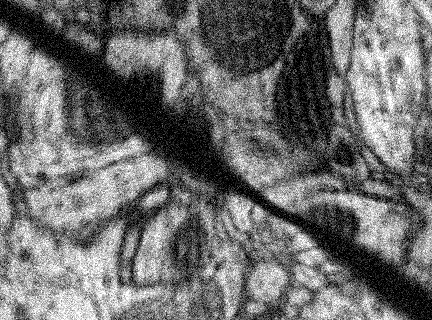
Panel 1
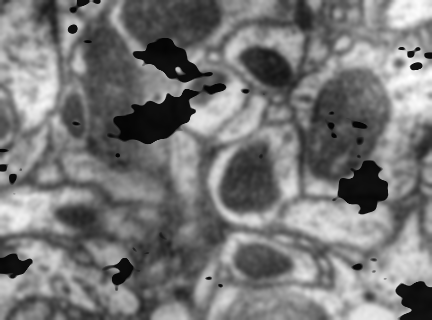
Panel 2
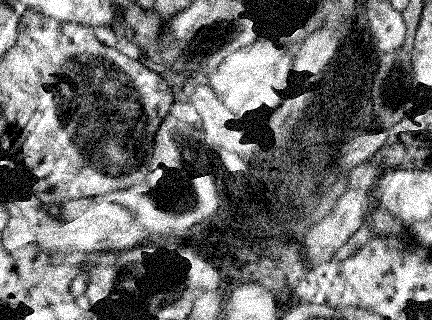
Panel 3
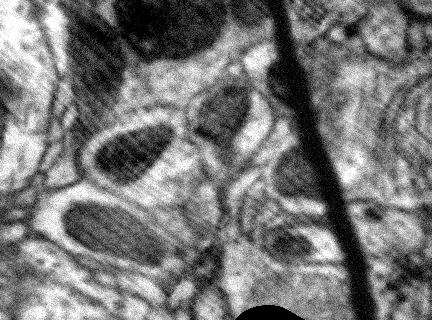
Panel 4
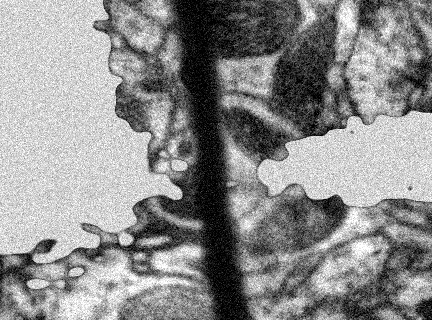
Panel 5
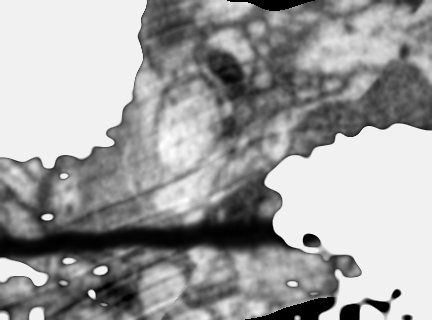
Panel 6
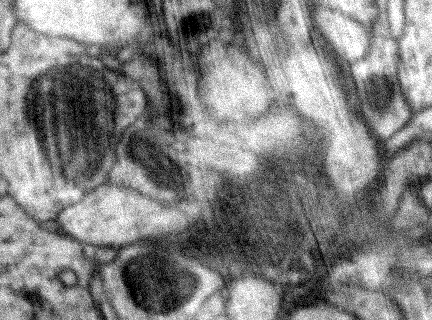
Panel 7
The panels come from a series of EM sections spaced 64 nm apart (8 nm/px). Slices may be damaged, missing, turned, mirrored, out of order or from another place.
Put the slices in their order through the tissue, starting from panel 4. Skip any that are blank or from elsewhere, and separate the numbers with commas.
4, 5, 1, 2, 3, 6, 7

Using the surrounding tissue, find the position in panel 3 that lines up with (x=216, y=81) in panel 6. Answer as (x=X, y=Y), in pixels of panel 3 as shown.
(x=235, y=44)

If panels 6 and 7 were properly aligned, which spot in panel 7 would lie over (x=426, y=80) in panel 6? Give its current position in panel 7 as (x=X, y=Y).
(x=34, y=77)

